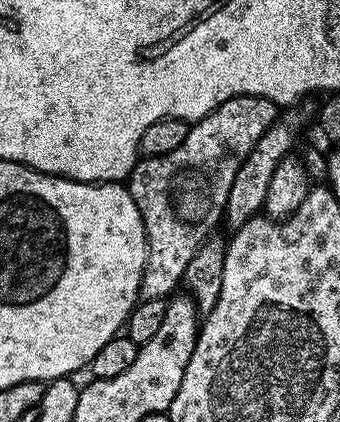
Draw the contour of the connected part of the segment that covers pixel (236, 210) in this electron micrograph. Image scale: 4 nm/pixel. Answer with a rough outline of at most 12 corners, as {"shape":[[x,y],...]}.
{"shape":[[284,110],[246,154],[223,219],[240,228],[261,215],[278,162],[304,124]]}

